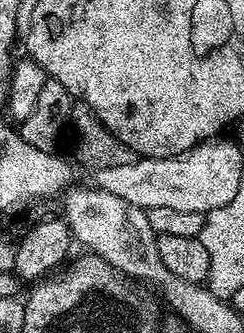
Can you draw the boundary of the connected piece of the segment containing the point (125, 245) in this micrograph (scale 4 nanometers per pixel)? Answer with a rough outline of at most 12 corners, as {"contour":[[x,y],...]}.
{"contour":[[96,185],[64,192],[86,252],[134,281],[177,283],[149,212]]}

